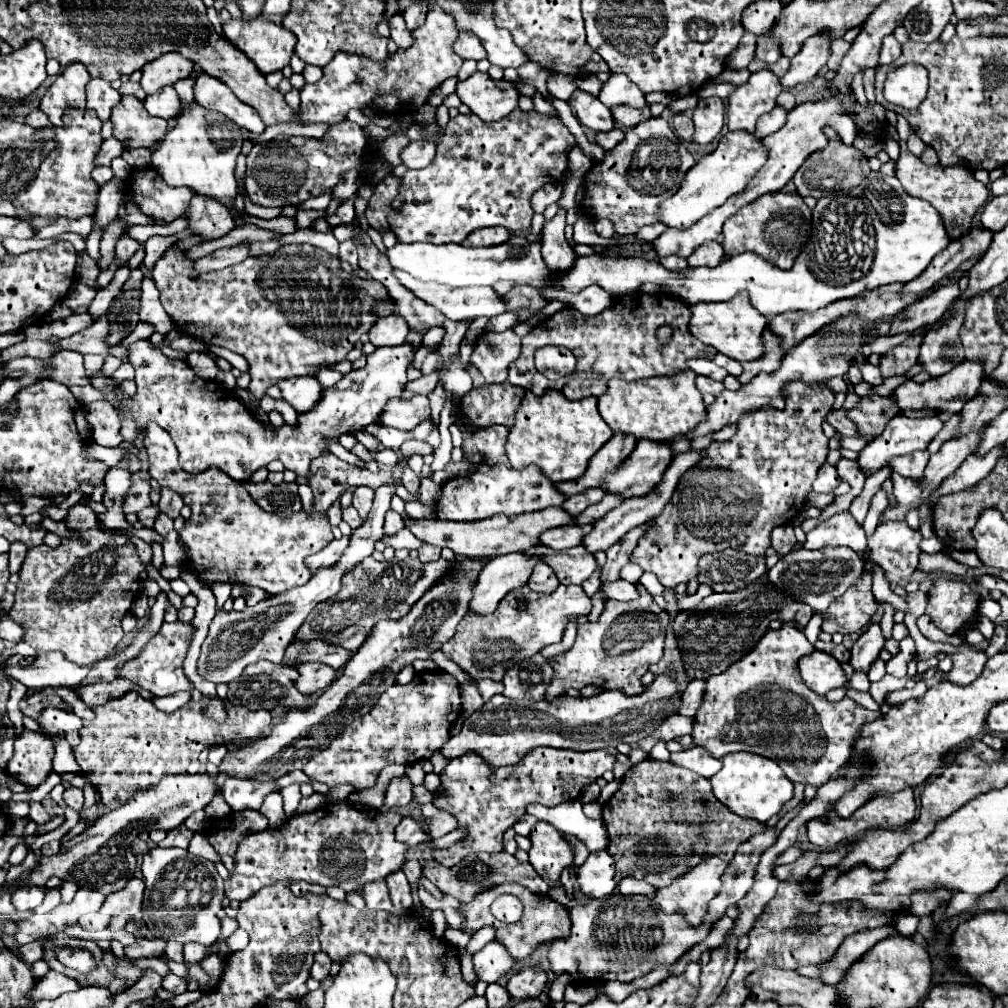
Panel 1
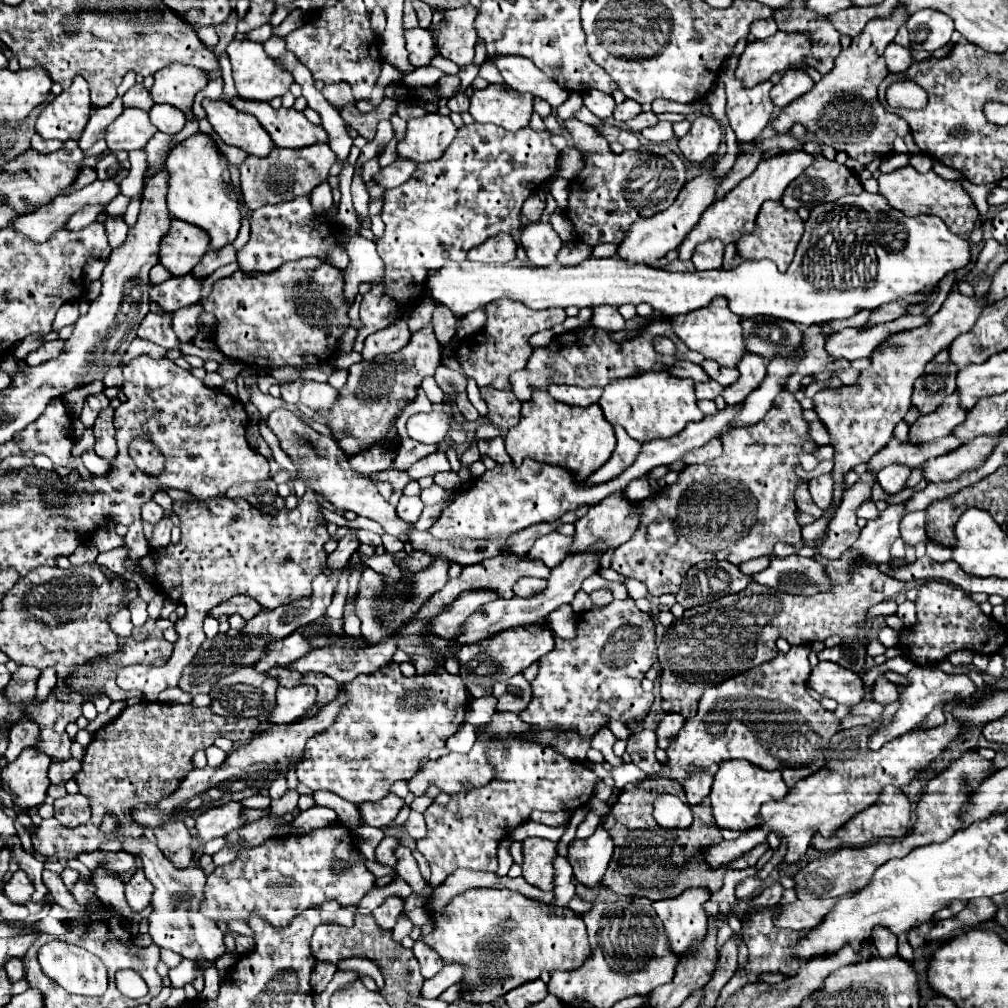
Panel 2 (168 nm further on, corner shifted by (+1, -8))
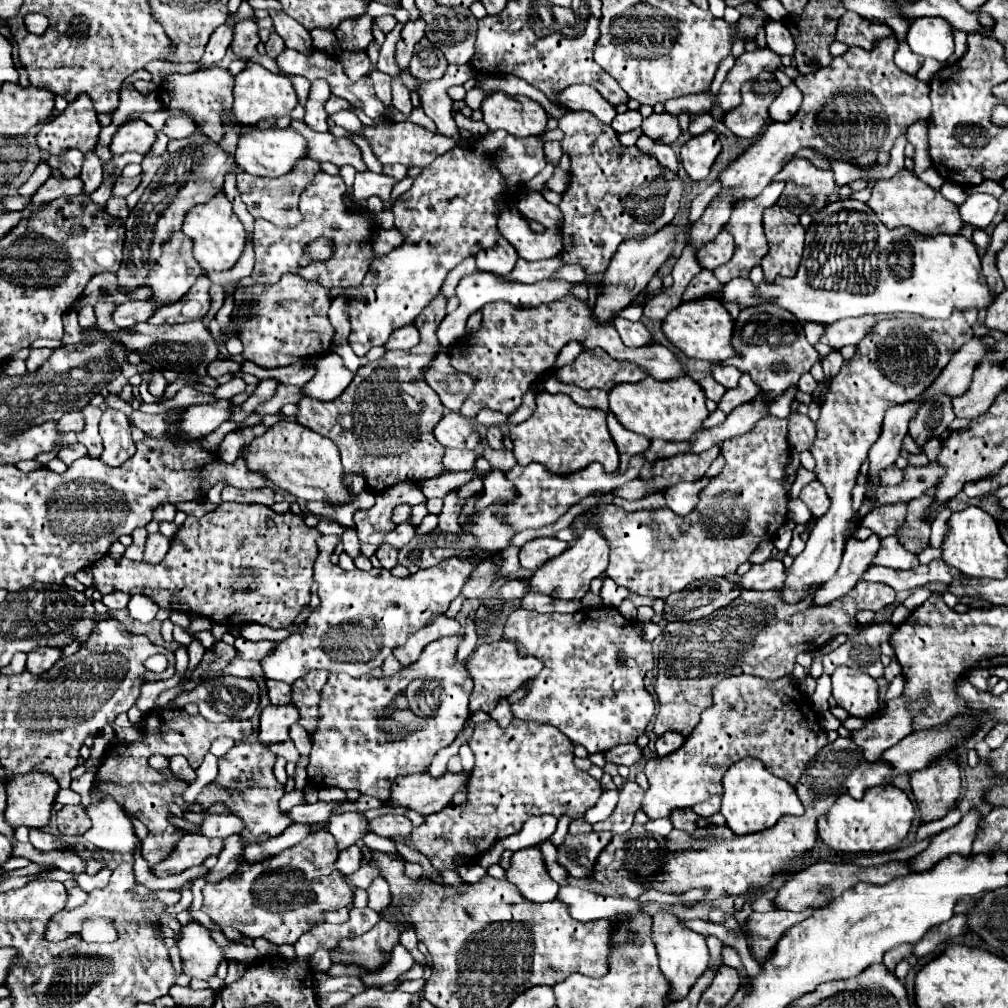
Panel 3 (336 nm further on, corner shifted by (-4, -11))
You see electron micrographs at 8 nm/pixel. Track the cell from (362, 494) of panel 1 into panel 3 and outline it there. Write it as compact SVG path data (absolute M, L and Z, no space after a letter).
M346 528L344 534L342 534L342 546L344 546L344 552L354 558L356 554L360 554L360 540L356 536L356 530L352 528Z

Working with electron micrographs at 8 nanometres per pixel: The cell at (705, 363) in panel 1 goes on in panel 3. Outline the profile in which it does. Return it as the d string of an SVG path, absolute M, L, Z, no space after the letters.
M576 296L552 302L552 306L536 308L516 308L508 302L490 302L482 308L482 316L484 318L478 332L464 334L460 342L456 342L456 346L448 348L452 368L476 380L472 392L460 408L460 414L468 418L476 416L482 408L498 410L504 414L516 412L522 404L522 396L530 390L532 382L540 374L544 374L544 370L550 370L554 366L560 350L568 342L578 342L586 350L602 348L618 362L632 362L640 366L640 370L656 380L670 380L688 374L680 358L658 342L644 348L624 346L616 328L612 324L596 324L590 316L588 300L578 300Z

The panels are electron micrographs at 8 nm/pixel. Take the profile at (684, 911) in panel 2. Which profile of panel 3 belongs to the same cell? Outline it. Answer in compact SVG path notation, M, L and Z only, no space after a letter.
M658 912L652 916L652 940L660 958L660 970L664 978L670 982L670 992L668 992L668 1002L678 1002L688 996L690 988L696 984L696 980L706 972L708 968L708 946L706 938L702 934L696 934L692 930L686 930L682 922L666 912Z

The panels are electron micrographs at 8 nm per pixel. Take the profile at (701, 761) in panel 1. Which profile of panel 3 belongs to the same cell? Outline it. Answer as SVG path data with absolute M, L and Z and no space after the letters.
M712 796L710 800L706 800L706 802L702 802L702 804L698 804L698 806L694 806L692 808L698 816L704 816L704 818L708 818L708 816L712 816L712 814L716 814L718 810L720 810L720 798L716 796Z

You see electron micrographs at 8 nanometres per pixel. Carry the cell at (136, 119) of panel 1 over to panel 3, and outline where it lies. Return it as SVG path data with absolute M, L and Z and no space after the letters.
M130 122L118 128L118 132L112 138L110 150L112 154L124 154L124 152L138 152L146 154L156 140L154 128L146 122Z

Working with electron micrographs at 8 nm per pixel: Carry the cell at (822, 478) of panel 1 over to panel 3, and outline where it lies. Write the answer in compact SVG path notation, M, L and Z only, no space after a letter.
M812 480L808 486L802 488L800 500L810 508L810 512L812 512L814 518L824 516L824 514L828 512L828 508L830 508L828 494L826 494L824 486L822 486L818 480Z

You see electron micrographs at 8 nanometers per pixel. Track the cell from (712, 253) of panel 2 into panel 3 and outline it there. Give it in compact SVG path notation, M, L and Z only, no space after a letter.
M722 230L712 242L704 244L698 252L696 258L706 270L714 270L720 264L726 264L734 254L734 238Z

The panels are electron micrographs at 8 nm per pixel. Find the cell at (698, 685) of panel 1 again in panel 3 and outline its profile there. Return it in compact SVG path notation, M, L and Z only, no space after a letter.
M666 732L656 740L656 754L664 756L670 754L670 750L676 750L684 744L684 736L678 732Z

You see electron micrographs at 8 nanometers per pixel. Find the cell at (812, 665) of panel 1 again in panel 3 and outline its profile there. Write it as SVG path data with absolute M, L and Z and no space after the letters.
M838 666L832 674L832 696L838 706L856 718L870 718L880 708L876 680L846 666Z

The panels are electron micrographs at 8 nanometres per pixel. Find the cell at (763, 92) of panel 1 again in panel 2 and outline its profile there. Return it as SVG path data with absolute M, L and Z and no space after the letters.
M746 39L738 41L733 53L730 53L729 57L723 62L723 70L721 70L721 74L719 75L720 80L725 84L727 119L729 119L729 125L731 125L731 129L735 131L735 135L737 135L737 139L739 139L741 143L751 143L753 139L757 139L757 137L761 135L761 131L767 127L767 123L769 123L769 119L771 119L771 113L773 113L773 103L771 103L771 97L769 97L769 91L771 91L771 87L773 87L771 81L757 83L755 87L749 89L749 87L745 87L741 81L735 79L734 72L737 68L739 57L741 56L741 53L743 53L746 44Z

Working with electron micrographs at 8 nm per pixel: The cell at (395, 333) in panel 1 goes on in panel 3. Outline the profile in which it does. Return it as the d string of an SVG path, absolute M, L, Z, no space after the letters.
M402 326L392 334L392 338L386 344L386 350L408 350L414 348L420 342L420 334L416 326Z

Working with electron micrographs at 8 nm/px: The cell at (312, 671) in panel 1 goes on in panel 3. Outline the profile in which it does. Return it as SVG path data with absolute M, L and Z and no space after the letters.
M292 704L286 706L266 706L260 714L258 742L270 746L276 742L288 740L290 724L298 722L298 708Z

